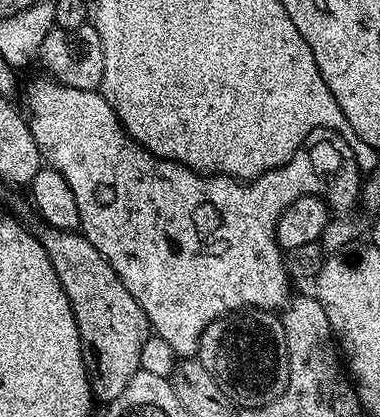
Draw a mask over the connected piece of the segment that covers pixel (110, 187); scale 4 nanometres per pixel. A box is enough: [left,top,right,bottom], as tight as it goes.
[25,76,363,360]

